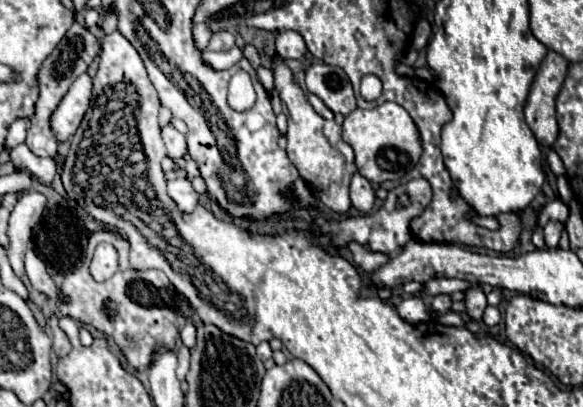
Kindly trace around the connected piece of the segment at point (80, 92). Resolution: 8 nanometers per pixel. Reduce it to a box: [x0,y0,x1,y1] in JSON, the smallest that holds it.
[51,73,92,143]

